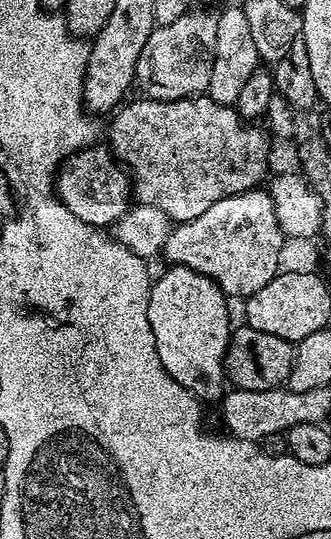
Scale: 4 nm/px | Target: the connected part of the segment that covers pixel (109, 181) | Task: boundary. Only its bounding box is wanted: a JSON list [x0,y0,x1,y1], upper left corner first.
[54,145,130,229]

